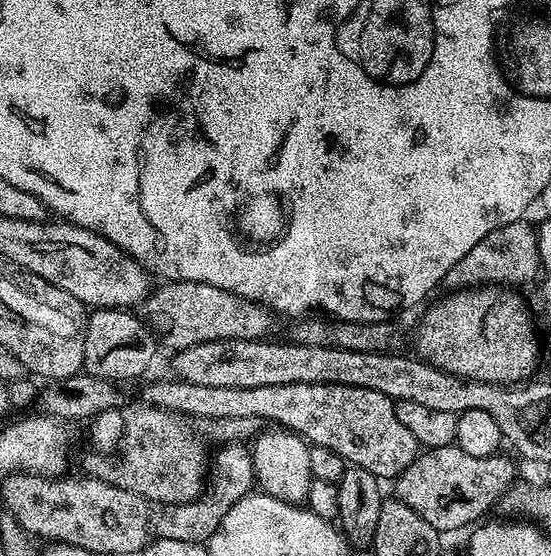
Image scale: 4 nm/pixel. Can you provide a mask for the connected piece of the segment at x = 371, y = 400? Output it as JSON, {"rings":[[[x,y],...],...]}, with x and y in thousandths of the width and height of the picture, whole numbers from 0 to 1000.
{"rings":[[[287,680],[281,687],[269,689],[258,701],[256,721],[267,730],[336,745],[347,755],[466,752],[477,761],[532,773],[535,781],[548,782],[557,797],[603,806],[603,813],[617,818],[630,835],[666,844],[688,863],[721,860],[722,853],[733,849],[733,842],[740,842],[740,835],[748,835],[748,827],[755,827],[762,815],[755,784],[748,784],[748,777],[740,777],[740,770],[733,770],[733,763],[726,763],[726,755],[719,750],[715,718],[675,698],[653,698],[632,691],[494,691],[479,698],[385,698],[370,691],[348,691],[309,680]]]}

